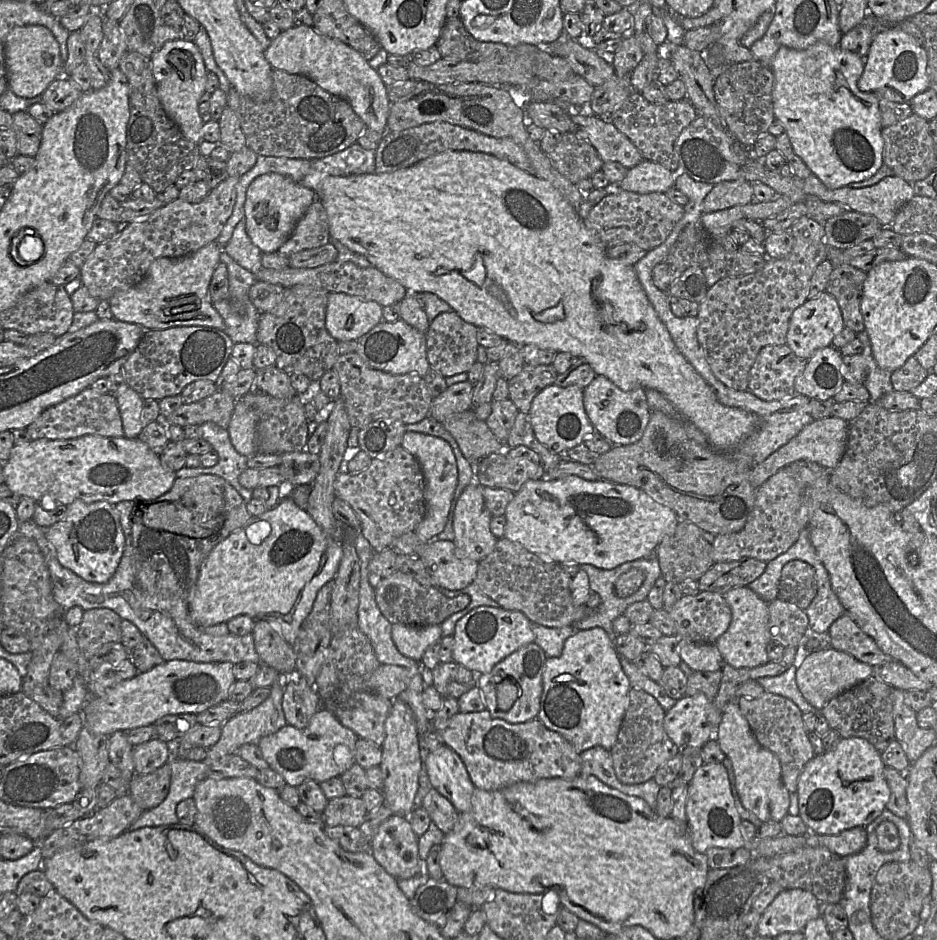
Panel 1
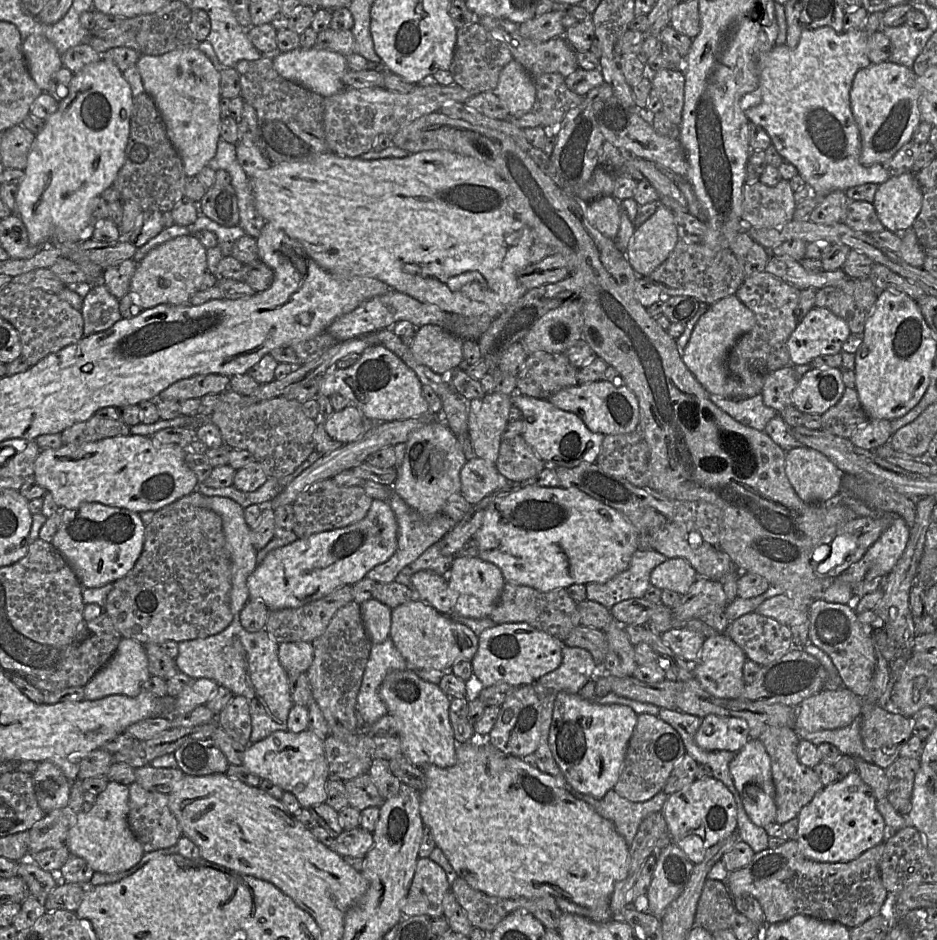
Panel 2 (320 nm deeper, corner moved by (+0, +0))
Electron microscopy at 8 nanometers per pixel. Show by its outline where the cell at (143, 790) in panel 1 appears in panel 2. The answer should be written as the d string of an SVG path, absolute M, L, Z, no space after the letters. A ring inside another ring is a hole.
M135 781L129 786L128 824L144 852L176 846L183 835L168 801L168 794L147 791Z

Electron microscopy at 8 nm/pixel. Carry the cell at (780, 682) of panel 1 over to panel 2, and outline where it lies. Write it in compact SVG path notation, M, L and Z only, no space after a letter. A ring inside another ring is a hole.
M860 715L845 727L820 730L817 732L803 732L800 730L799 734L801 738L810 741L816 746L821 743L831 743L842 754L860 757L869 763L874 763L871 754L863 744L860 730Z

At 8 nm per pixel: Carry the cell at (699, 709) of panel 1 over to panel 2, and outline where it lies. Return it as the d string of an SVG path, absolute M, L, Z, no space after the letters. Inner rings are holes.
M705 716L695 734L696 743L707 751L738 752L750 739L747 722L735 716Z

